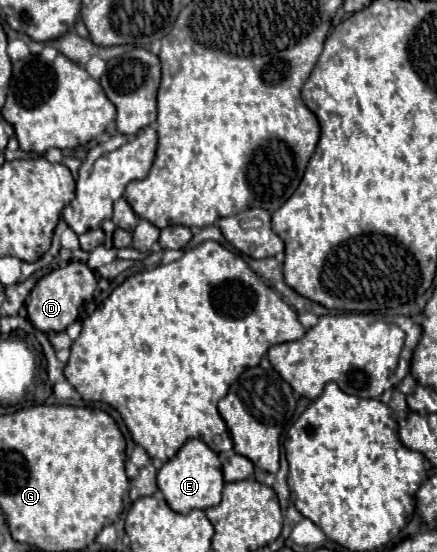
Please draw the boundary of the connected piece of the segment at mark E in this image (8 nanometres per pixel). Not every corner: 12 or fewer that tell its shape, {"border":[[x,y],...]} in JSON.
{"border":[[190,438],[158,470],[158,488],[180,514],[218,506],[222,462]]}

